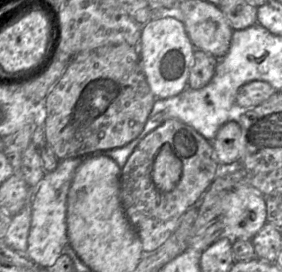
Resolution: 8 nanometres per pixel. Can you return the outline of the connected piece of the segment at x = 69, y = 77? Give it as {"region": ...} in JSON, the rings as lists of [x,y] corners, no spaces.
{"region":[[[106,45],[74,56],[45,99],[45,132],[59,160],[127,145],[142,132],[156,97],[143,72],[139,46]]]}

